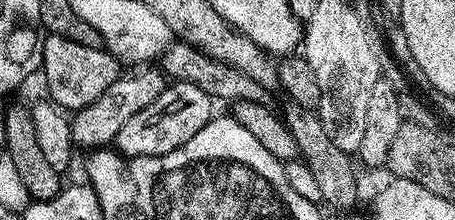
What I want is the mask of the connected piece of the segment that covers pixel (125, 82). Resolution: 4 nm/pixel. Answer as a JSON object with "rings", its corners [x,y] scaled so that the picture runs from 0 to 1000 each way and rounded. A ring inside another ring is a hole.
{"rings":[[[345,305],[312,309],[301,323],[312,332],[301,332],[295,350],[259,345],[257,368],[244,377],[244,395],[235,395],[235,414],[218,432],[218,450],[209,450],[209,468],[191,468],[180,495],[167,500],[156,532],[163,664],[178,673],[180,659],[187,686],[211,686],[255,645],[262,577],[270,577],[270,559],[279,559],[288,523],[314,505],[314,486],[341,468],[341,450],[349,450],[349,432],[363,409],[365,336],[356,318],[354,336],[349,318],[336,309]]]}

